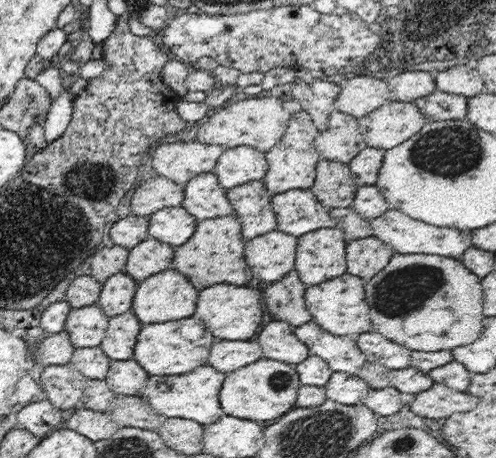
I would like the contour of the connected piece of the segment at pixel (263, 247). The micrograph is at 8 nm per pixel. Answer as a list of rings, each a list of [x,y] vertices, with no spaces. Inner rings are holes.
[[[276,230],[246,242],[246,262],[264,282],[276,282],[294,270],[297,237]]]

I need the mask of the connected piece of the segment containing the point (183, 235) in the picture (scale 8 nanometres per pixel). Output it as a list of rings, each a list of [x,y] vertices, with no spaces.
[[[168,207],[149,216],[149,236],[175,248],[194,234],[196,222],[184,207]]]

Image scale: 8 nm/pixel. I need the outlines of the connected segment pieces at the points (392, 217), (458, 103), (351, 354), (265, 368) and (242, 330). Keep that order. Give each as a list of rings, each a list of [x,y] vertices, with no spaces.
[[[389,208],[382,216],[373,218],[371,225],[374,229],[374,236],[378,236],[382,242],[392,247],[395,253],[433,254],[459,259],[464,252],[473,246],[471,231],[442,228],[426,222],[420,222],[394,208]]]
[[[436,90],[418,98],[414,103],[428,120],[444,122],[466,118],[467,99],[464,96]]]
[[[314,320],[293,331],[309,348],[309,353],[325,360],[333,372],[355,375],[369,359],[358,348],[354,337],[330,334]]]
[[[266,358],[225,374],[219,392],[224,414],[261,424],[280,418],[292,410],[297,401],[298,389],[302,385],[295,365]]]
[[[216,284],[200,292],[194,316],[200,318],[218,340],[249,341],[264,318],[262,298],[260,292],[252,288],[252,284],[246,288],[232,284]]]

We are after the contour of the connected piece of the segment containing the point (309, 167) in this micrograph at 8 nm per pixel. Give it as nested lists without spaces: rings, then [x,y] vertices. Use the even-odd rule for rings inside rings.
[[[304,111],[297,112],[291,116],[290,124],[280,140],[265,153],[269,169],[263,178],[265,187],[274,195],[292,189],[310,189],[313,185],[317,164],[321,161],[320,153],[313,145],[319,135],[310,115]]]

